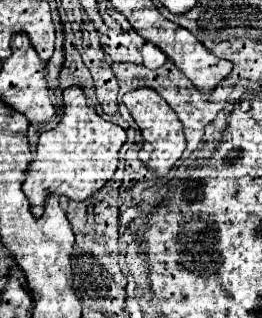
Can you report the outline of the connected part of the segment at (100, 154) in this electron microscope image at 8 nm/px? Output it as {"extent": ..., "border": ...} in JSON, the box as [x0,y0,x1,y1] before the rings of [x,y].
{"extent":[22,87,126,217],"border":[[[68,87],[62,93],[62,121],[56,129],[40,135],[36,161],[30,163],[26,181],[22,185],[30,209],[36,217],[42,215],[48,193],[54,197],[68,197],[72,201],[86,201],[112,179],[118,169],[118,151],[126,143],[126,131],[114,123],[104,121],[92,107],[86,105],[86,97],[80,87]]]}

